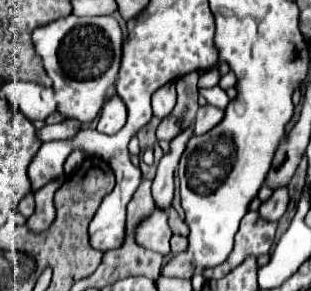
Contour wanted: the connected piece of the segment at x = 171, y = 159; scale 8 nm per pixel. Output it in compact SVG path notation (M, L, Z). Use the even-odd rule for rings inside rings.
M192 127L182 131L180 135L176 135L174 141L170 141L170 151L164 153L164 157L158 163L158 173L156 173L154 183L152 183L152 197L156 201L156 207L160 207L160 209L168 209L172 203L174 169L176 169L182 153L184 153L190 137L192 137Z

